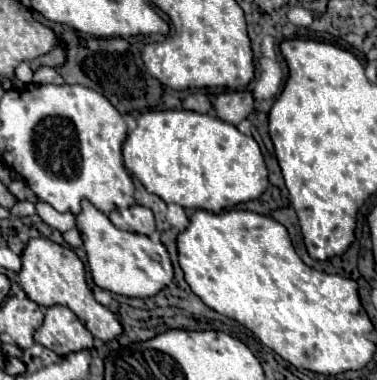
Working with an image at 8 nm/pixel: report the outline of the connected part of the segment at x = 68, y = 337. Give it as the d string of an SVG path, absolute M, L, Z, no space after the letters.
M53 306L45 310L45 320L35 332L35 342L65 356L69 352L91 348L93 336L69 308Z

